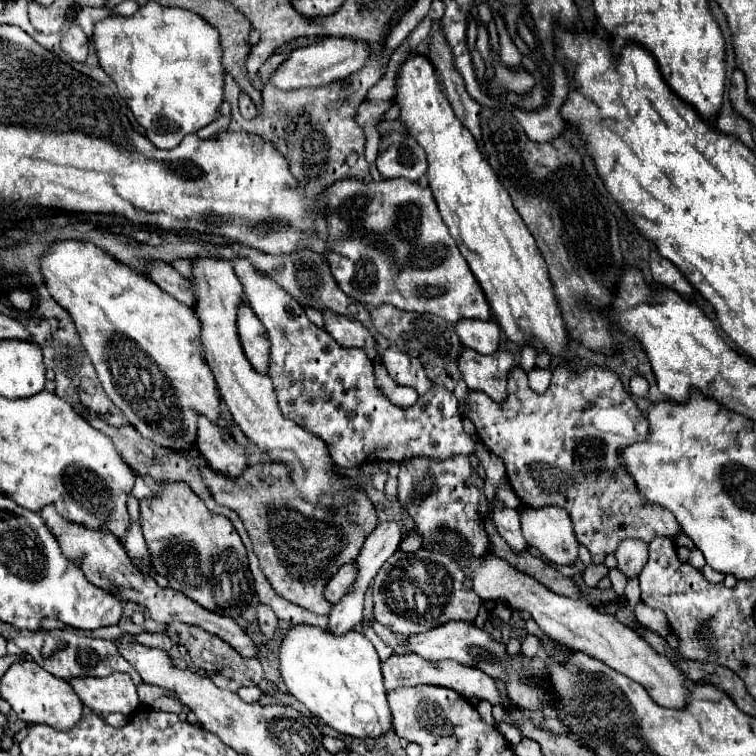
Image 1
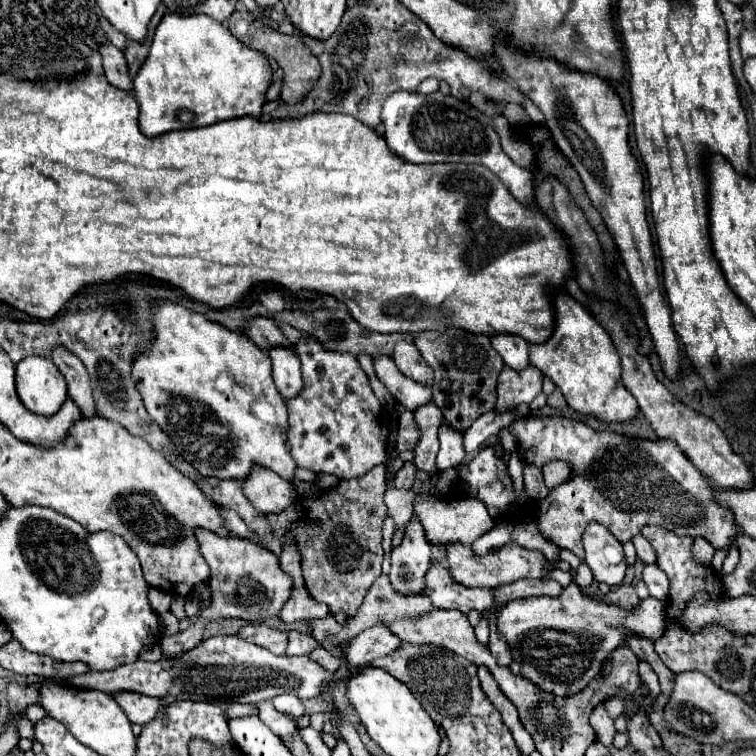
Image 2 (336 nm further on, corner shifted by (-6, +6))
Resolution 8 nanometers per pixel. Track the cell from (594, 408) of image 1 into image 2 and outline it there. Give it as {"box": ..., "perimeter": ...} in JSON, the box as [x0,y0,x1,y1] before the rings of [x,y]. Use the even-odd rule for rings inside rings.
{"box":[508,417,736,559],"perimeter":[[[516,417],[516,421],[508,427],[510,433],[518,441],[518,453],[520,459],[526,465],[544,467],[552,461],[566,461],[572,469],[570,479],[560,483],[554,491],[550,491],[548,499],[538,505],[536,523],[538,529],[554,541],[556,545],[570,549],[582,559],[582,545],[580,537],[584,533],[584,527],[590,521],[598,521],[610,529],[610,533],[626,543],[632,541],[634,535],[642,531],[646,525],[660,525],[670,529],[676,535],[690,535],[690,537],[704,537],[708,539],[716,549],[728,547],[730,539],[736,537],[736,525],[728,509],[720,509],[712,493],[708,489],[708,481],[702,477],[700,471],[684,457],[682,449],[672,439],[640,439],[640,437],[628,437],[624,433],[614,431],[594,431],[586,421],[576,421],[568,417]]]}

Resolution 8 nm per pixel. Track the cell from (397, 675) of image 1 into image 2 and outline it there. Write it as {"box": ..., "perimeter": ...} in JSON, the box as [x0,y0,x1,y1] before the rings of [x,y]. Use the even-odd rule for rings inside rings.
{"box":[342,625,402,667],"perimeter":[[[374,625],[372,629],[366,629],[364,633],[356,635],[346,649],[342,649],[342,655],[348,659],[348,665],[358,667],[366,665],[378,657],[386,657],[388,653],[396,651],[402,645],[402,641],[390,633],[384,625]]]}

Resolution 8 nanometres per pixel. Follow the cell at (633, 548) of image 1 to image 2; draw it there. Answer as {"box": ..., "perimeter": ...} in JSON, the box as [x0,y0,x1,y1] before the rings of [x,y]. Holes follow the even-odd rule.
{"box":[642,563,670,601],"perimeter":[[[654,563],[644,565],[644,569],[642,569],[642,581],[646,583],[646,587],[650,591],[650,597],[656,597],[658,601],[666,601],[670,583],[668,583],[666,573],[658,565],[654,565]]]}

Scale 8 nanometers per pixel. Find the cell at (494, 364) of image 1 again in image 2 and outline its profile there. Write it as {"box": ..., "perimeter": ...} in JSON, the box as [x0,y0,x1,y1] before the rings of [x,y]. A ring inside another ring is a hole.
{"box":[496,365,542,413],"perimeter":[[[528,365],[528,369],[522,369],[520,373],[504,367],[498,377],[498,401],[496,401],[496,413],[502,413],[504,409],[512,409],[522,403],[532,403],[532,399],[542,391],[542,373]]]}

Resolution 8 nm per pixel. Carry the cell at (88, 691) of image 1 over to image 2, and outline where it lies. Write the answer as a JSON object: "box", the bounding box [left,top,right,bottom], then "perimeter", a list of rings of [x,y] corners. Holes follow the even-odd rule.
{"box":[112,693,160,725],"perimeter":[[[112,693],[112,697],[124,709],[126,717],[132,723],[140,723],[140,725],[148,723],[160,707],[160,699],[140,695],[140,693]]]}

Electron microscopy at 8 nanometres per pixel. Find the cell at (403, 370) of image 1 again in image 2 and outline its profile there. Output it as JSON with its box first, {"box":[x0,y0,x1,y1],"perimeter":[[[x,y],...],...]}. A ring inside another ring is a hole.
{"box":[392,341,432,387],"perimeter":[[[398,341],[396,347],[394,347],[392,359],[394,359],[394,363],[398,365],[398,369],[400,369],[406,377],[410,377],[410,379],[414,379],[414,381],[418,381],[418,383],[424,383],[424,385],[428,385],[428,387],[432,385],[430,379],[428,379],[428,381],[422,381],[422,379],[420,379],[420,377],[432,377],[432,369],[428,367],[428,363],[424,361],[424,357],[420,355],[420,351],[416,349],[414,343]]]}

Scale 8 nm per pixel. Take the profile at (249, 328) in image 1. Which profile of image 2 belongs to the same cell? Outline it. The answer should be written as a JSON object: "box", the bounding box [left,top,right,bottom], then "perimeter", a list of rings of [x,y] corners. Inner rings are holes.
{"box":[270,349,302,399],"perimeter":[[[270,349],[272,359],[272,375],[274,383],[284,399],[294,397],[302,389],[302,375],[300,375],[300,359],[292,349]]]}

